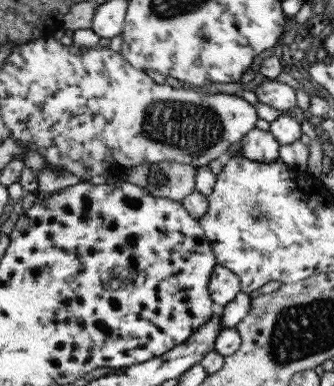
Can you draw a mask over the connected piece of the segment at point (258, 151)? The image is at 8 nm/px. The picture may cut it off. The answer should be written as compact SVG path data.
M257 127L248 131L241 139L241 153L250 161L260 161L260 163L270 163L279 159L279 143L270 131L264 131Z

